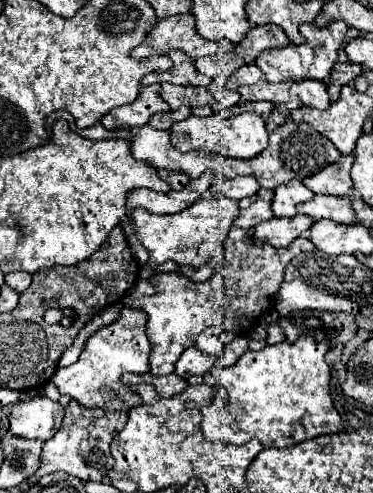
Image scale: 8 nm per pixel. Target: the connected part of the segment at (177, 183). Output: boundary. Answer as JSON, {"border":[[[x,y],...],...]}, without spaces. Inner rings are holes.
{"border":[[[160,169],[160,177],[162,177],[166,183],[170,183],[170,187],[176,189],[176,191],[180,191],[180,189],[190,181],[190,177],[184,175],[182,171],[168,171],[168,169]]]}

